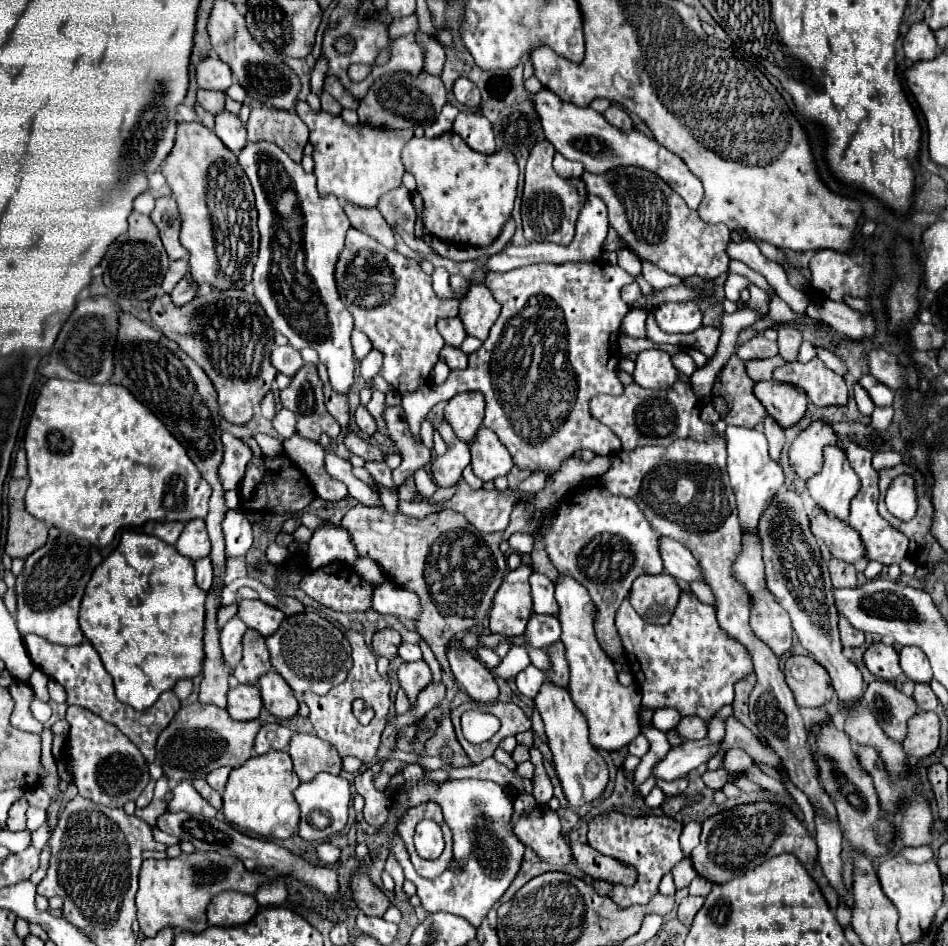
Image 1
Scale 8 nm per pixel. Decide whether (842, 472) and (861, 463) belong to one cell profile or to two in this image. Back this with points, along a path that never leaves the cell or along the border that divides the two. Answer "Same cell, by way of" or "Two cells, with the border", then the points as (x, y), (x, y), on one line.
Two cells, with the border (840, 440), (853, 470), (861, 479), (861, 489), (851, 500), (850, 514), (847, 521)

